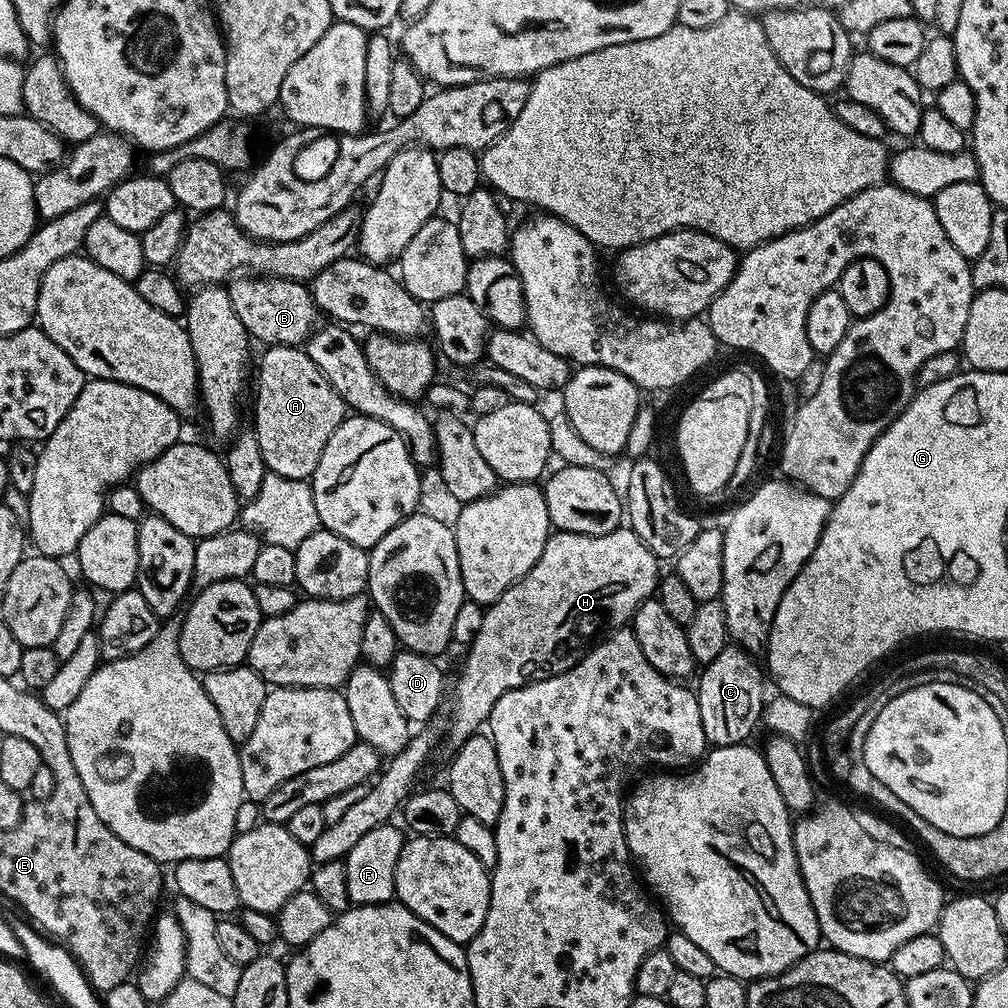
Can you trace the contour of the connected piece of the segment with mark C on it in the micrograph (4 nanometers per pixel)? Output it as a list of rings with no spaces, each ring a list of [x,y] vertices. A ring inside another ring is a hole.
[[[729,646],[714,658],[714,662],[703,665],[700,676],[700,685],[695,685],[694,691],[698,698],[698,710],[702,714],[702,730],[706,734],[709,745],[721,748],[722,746],[734,746],[751,741],[752,731],[756,723],[760,724],[764,715],[766,695],[764,696],[764,676],[760,668],[755,664],[753,657],[739,646]]]

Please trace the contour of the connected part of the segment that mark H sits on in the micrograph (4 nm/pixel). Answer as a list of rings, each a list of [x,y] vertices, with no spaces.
[[[621,526],[615,532],[601,536],[553,531],[542,558],[538,558],[538,562],[522,579],[511,584],[494,603],[483,609],[481,629],[472,643],[467,645],[468,657],[456,680],[456,701],[452,704],[452,721],[448,724],[448,732],[446,728],[446,740],[448,736],[451,747],[461,748],[487,725],[490,710],[494,710],[494,702],[498,702],[502,694],[523,684],[531,684],[534,680],[554,678],[570,670],[605,633],[625,627],[640,604],[657,595],[662,575],[660,564],[658,557],[628,526]]]

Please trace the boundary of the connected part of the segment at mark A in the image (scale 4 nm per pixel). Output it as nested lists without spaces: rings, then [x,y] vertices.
[[[274,344],[265,347],[263,351],[264,357],[260,360],[260,377],[256,380],[256,425],[254,425],[254,431],[258,438],[258,447],[262,449],[262,458],[266,462],[271,475],[281,476],[287,480],[308,480],[318,466],[318,458],[322,458],[322,450],[326,450],[326,442],[330,442],[330,434],[334,434],[334,430],[338,430],[338,426],[344,421],[346,405],[334,386],[323,376],[322,370],[307,356],[303,347],[290,344]]]

